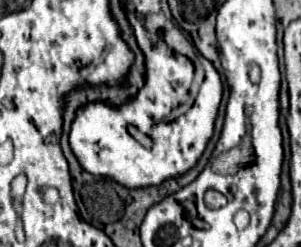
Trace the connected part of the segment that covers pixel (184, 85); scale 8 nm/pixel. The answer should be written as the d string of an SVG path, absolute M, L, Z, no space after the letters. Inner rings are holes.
M130 16L130 24L136 30L138 46L146 58L144 86L134 98L120 106L110 106L106 100L88 102L76 110L76 118L70 126L70 148L78 158L80 166L96 176L108 176L122 186L138 188L142 184L162 184L168 178L184 174L202 156L206 140L212 138L214 118L222 94L198 94L194 104L188 106L188 90L192 84L194 68L188 58L172 54L170 48L160 40L152 44L146 36L138 18ZM172 88L172 96L168 90ZM168 94L168 96L166 96ZM132 124L140 132L148 134L154 144L150 150L142 148L126 130Z

